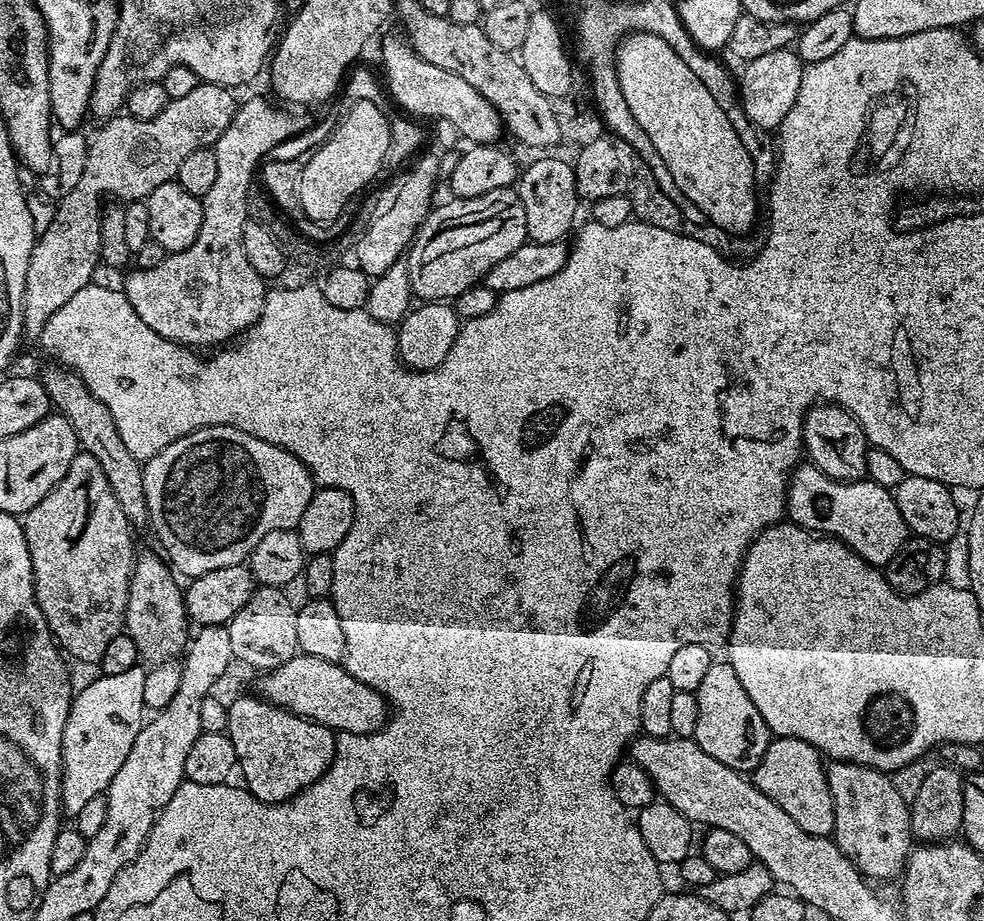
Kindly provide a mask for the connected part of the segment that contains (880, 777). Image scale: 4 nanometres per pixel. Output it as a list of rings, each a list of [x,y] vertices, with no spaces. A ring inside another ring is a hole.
[[[845,760],[827,765],[828,785],[834,798],[834,830],[838,850],[869,881],[892,880],[901,875],[914,848],[909,801],[898,794],[891,775]]]

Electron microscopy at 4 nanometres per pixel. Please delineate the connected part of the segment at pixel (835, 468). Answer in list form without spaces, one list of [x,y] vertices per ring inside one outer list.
[[[831,402],[813,404],[804,414],[803,451],[822,474],[835,480],[862,480],[867,477],[866,454],[870,445],[859,420],[845,408]]]

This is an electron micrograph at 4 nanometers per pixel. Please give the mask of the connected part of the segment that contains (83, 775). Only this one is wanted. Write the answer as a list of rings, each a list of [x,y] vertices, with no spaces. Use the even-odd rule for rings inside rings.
[[[137,664],[125,673],[116,675],[97,675],[98,678],[88,683],[81,691],[75,693],[71,709],[68,712],[66,726],[63,727],[61,772],[62,790],[60,791],[63,811],[74,818],[78,811],[90,802],[91,798],[103,795],[118,774],[119,767],[125,762],[134,746],[134,740],[141,732],[146,714],[144,705],[144,682],[147,671],[143,665]]]

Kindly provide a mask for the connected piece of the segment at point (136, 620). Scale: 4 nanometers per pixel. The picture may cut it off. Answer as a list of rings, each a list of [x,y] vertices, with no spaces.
[[[141,551],[132,565],[130,590],[124,611],[124,632],[134,638],[140,660],[149,665],[175,661],[190,639],[190,621],[184,605],[184,588],[163,555]]]

